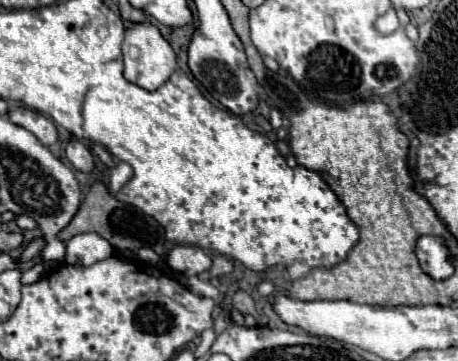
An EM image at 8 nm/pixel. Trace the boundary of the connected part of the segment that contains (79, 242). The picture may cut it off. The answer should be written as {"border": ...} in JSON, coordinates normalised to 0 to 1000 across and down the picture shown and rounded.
{"border":[[[207,643],[168,648],[155,665],[146,665],[142,681],[146,681],[146,709],[142,709],[146,731],[199,737],[199,731],[207,731],[216,720],[229,720],[247,704],[242,676],[234,676],[234,665],[225,665]]]}

